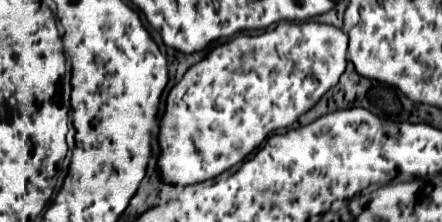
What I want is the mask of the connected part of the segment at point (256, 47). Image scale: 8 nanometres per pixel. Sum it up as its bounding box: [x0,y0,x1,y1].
[158,22,348,186]

